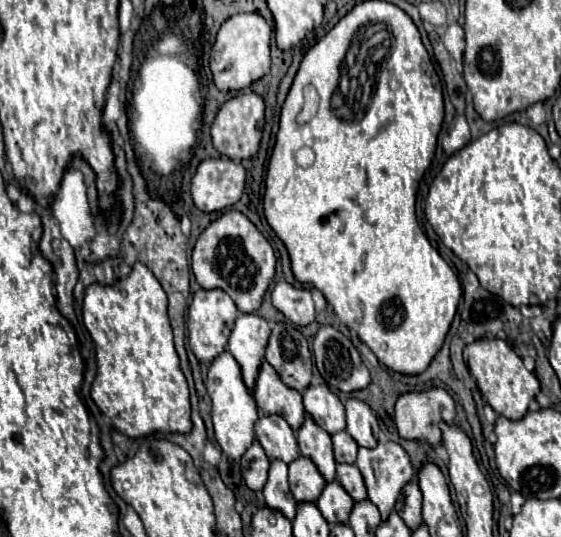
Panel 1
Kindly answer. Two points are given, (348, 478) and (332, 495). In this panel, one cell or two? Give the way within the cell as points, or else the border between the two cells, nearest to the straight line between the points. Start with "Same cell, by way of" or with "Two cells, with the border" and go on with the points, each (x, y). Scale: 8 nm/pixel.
Two cells, with the border (336, 480), (338, 480), (338, 483), (342, 485), (344, 491), (346, 491), (346, 493), (350, 495), (351, 500), (354, 500), (355, 503)

